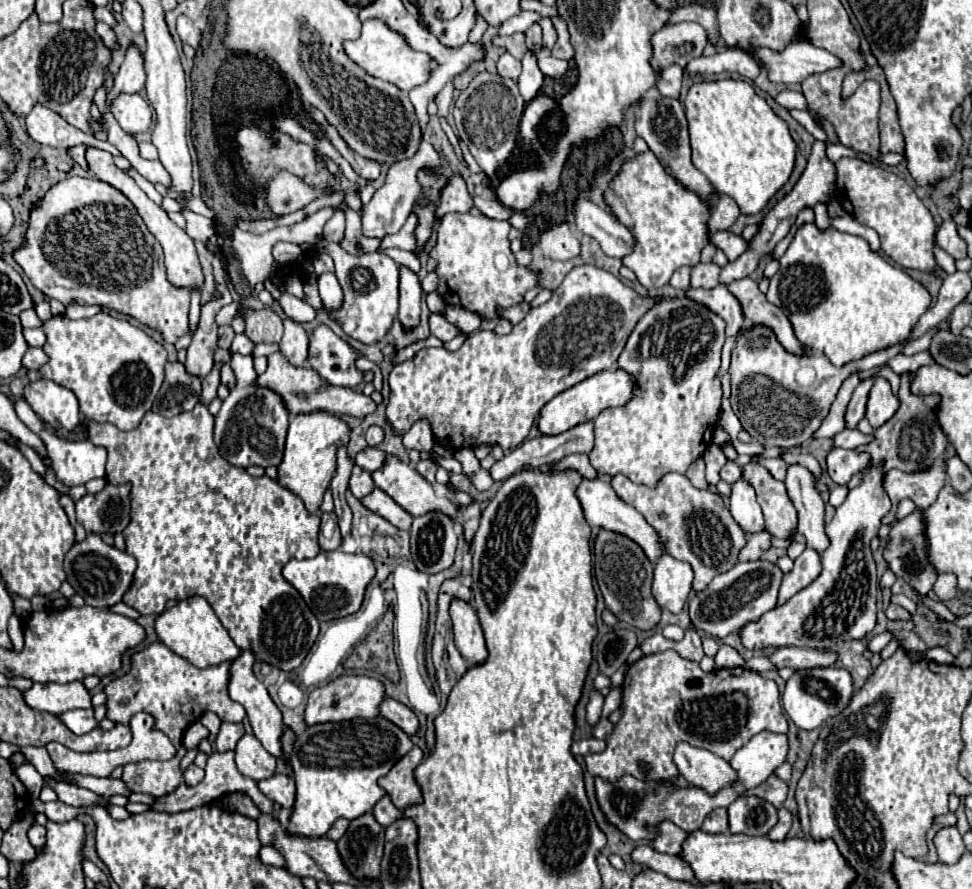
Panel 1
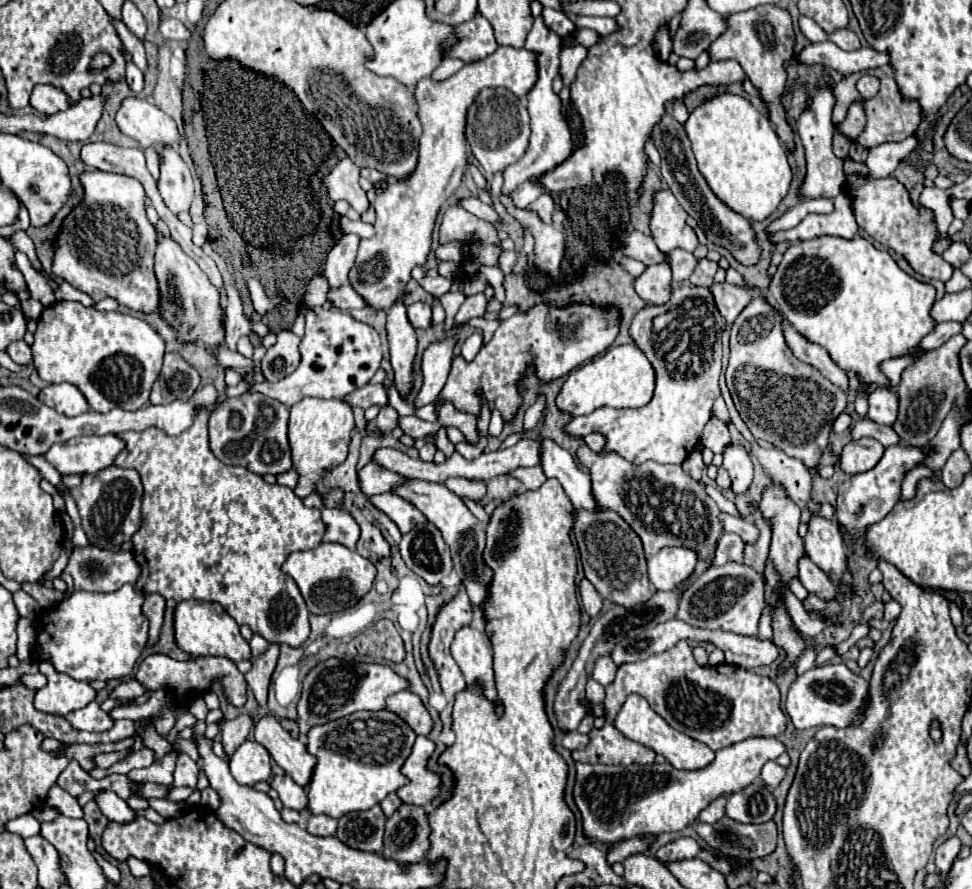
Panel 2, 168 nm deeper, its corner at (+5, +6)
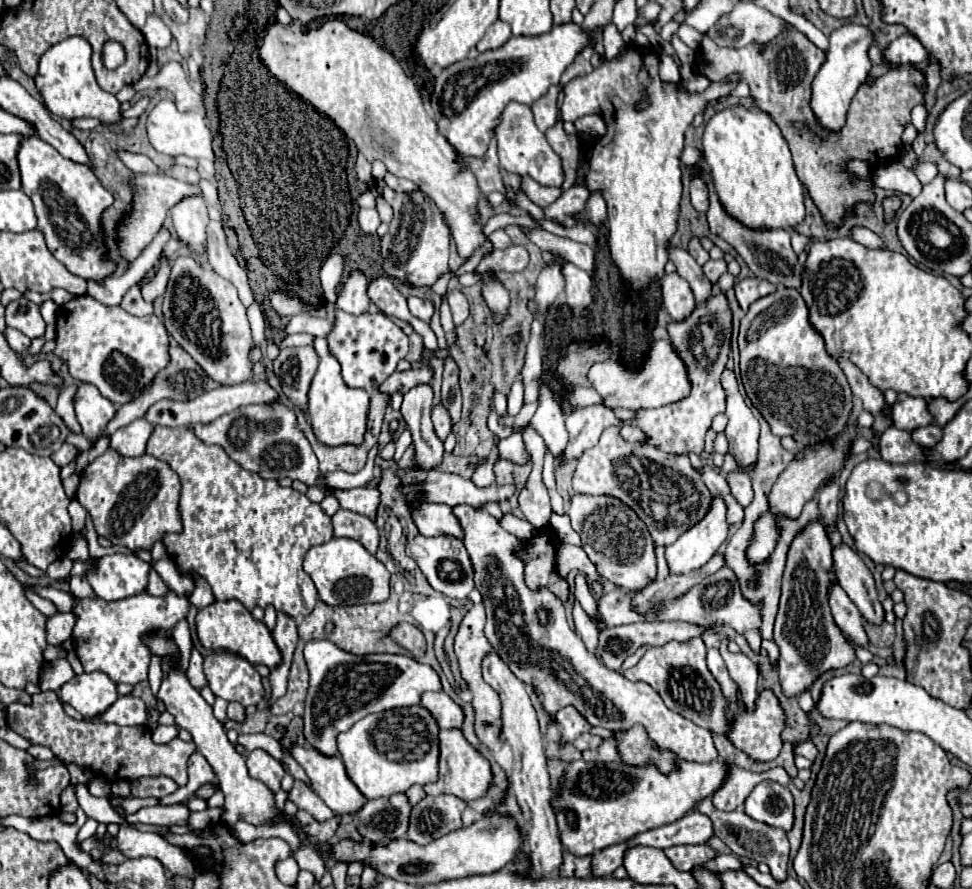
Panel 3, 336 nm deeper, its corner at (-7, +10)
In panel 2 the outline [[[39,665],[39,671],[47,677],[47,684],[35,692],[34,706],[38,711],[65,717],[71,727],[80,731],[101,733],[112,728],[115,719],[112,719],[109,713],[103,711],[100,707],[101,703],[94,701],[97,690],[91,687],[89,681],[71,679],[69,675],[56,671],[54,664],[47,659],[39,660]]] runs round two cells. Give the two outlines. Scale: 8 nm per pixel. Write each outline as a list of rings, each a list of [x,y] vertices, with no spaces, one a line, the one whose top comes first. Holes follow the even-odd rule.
[[[47,659],[39,660],[39,671],[46,675],[47,684],[42,689],[35,692],[34,706],[38,711],[51,715],[60,715],[65,717],[71,711],[82,709],[94,701],[97,690],[93,689],[89,681],[80,681],[71,679],[69,675],[60,673],[55,670],[54,664]]]
[[[92,701],[92,703],[82,709],[67,713],[65,718],[71,727],[80,731],[98,733],[108,731],[114,725],[115,719],[112,719],[109,713],[103,711],[100,704],[97,701]]]

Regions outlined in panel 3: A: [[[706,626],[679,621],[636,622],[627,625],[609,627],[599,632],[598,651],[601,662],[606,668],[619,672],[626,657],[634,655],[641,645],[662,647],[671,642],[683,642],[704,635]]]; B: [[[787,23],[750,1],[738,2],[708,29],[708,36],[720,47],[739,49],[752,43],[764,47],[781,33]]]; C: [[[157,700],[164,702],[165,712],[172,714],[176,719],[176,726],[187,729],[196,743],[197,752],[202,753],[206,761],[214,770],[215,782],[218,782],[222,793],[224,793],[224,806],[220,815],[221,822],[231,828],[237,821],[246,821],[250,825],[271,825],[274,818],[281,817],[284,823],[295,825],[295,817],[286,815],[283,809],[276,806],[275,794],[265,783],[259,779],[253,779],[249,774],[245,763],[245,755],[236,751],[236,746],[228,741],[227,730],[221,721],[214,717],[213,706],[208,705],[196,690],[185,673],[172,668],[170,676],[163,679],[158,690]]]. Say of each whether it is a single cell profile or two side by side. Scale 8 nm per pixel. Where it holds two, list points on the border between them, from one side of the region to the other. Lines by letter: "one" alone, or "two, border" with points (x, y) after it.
A: one
B: one
C: one

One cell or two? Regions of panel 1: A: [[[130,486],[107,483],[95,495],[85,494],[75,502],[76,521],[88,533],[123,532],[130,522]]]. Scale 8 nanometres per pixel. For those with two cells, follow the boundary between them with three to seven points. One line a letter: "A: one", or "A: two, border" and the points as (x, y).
A: one

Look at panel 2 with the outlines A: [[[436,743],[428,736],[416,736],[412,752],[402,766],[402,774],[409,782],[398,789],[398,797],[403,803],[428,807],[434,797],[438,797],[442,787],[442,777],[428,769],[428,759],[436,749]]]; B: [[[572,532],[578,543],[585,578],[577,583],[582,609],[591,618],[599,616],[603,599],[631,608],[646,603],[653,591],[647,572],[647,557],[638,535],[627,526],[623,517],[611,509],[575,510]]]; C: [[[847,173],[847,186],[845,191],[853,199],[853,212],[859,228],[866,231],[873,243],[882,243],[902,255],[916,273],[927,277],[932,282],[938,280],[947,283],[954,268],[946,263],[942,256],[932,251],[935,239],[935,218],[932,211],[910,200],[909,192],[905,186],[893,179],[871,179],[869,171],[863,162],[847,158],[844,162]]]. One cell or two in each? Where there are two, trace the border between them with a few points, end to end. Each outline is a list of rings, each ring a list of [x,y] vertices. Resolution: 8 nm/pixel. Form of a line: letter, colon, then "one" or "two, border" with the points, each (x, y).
A: one
B: two, border (584, 578), (594, 588), (603, 598)
C: one

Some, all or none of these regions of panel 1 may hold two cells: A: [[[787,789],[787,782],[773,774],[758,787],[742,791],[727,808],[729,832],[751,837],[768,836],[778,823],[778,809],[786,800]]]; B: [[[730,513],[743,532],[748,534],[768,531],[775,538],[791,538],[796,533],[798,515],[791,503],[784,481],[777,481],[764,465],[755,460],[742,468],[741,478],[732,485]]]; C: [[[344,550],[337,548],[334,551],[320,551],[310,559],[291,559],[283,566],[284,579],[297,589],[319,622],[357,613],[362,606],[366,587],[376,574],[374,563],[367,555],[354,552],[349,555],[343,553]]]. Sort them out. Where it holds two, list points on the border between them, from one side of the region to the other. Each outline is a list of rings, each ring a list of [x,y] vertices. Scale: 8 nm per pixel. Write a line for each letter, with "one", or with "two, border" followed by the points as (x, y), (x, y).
A: two, border (740, 796), (758, 796), (769, 801), (777, 809)
B: two, border (741, 478), (754, 491), (755, 499), (760, 507), (767, 530)
C: one

